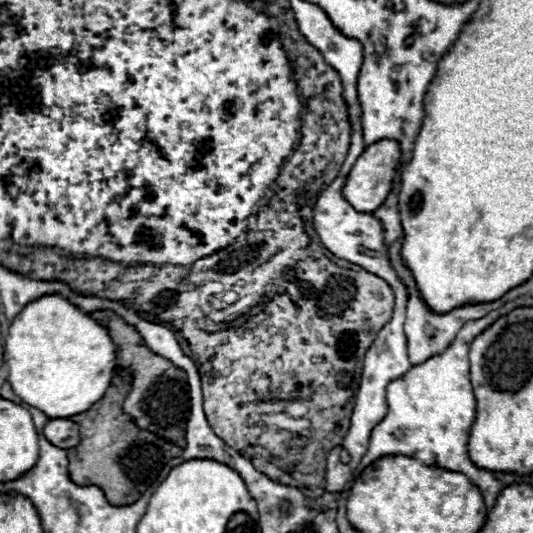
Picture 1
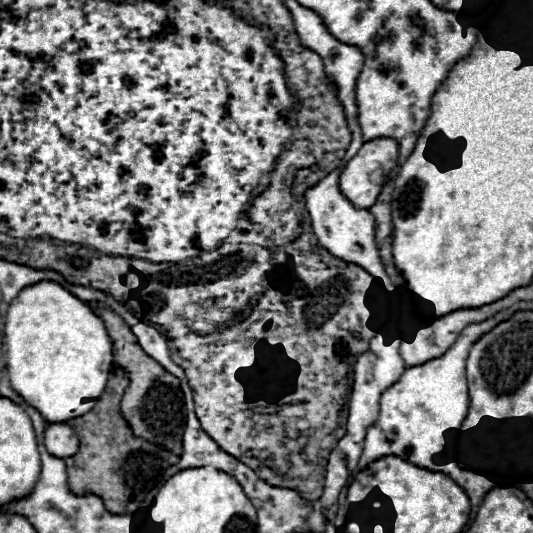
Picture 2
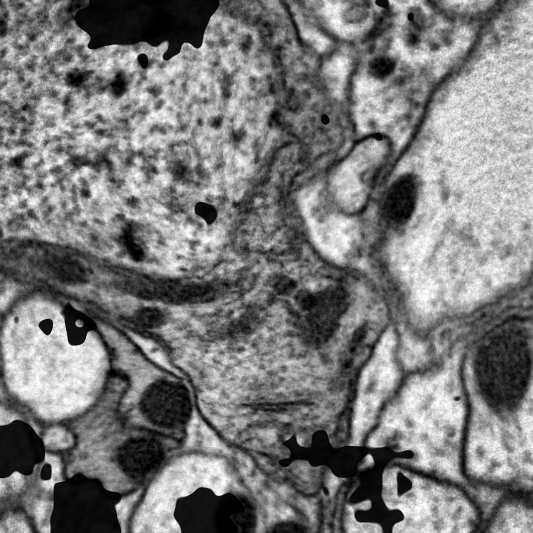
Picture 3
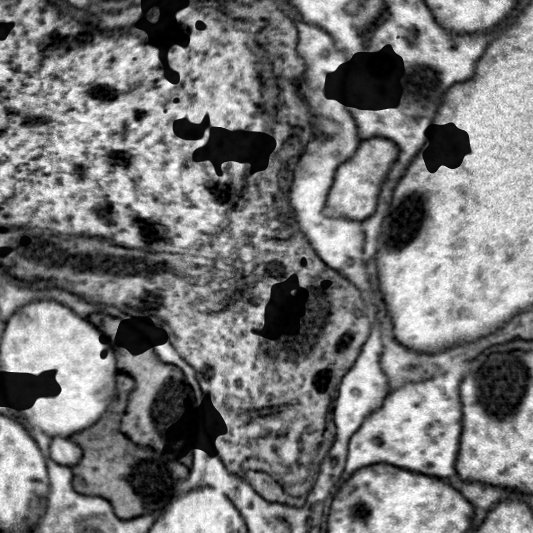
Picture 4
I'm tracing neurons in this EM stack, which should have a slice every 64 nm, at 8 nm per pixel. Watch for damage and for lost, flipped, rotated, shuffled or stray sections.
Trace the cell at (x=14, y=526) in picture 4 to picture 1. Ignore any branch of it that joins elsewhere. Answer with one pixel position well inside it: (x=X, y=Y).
(x=0, y=447)

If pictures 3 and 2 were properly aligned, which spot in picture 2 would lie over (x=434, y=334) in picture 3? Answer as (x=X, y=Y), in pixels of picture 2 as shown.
(x=438, y=333)

